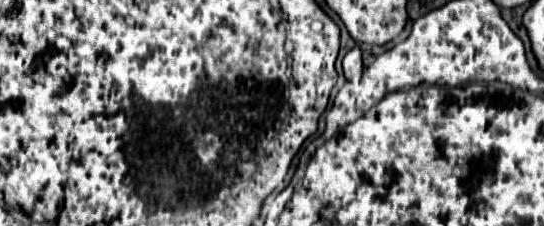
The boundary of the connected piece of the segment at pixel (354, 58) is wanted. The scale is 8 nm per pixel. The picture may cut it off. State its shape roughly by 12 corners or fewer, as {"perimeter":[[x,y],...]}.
{"perimeter":[[353,48],[343,58],[345,78],[359,80],[363,72],[361,50]]}

